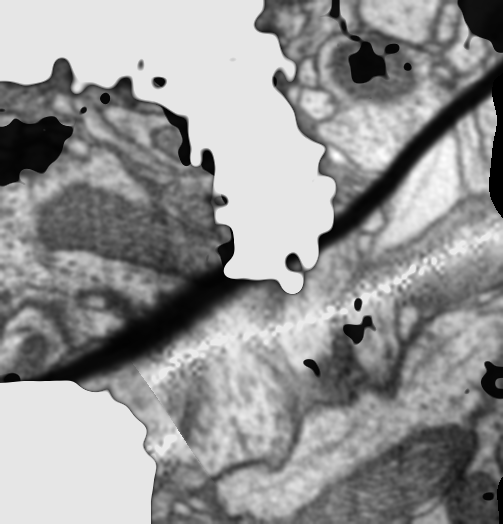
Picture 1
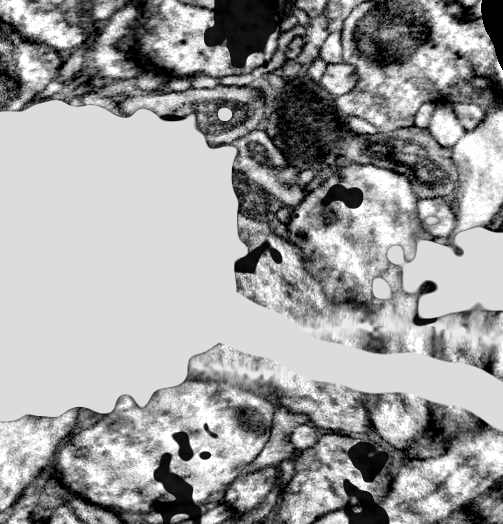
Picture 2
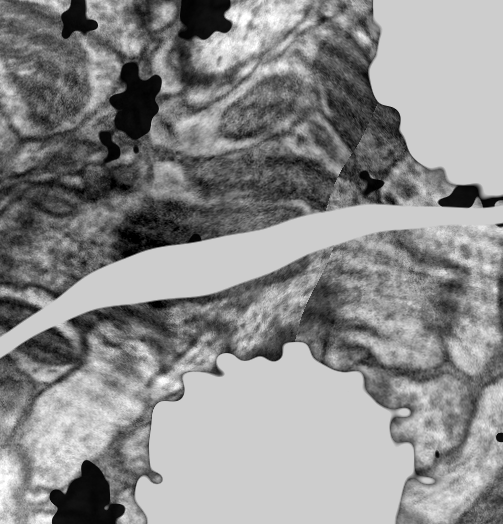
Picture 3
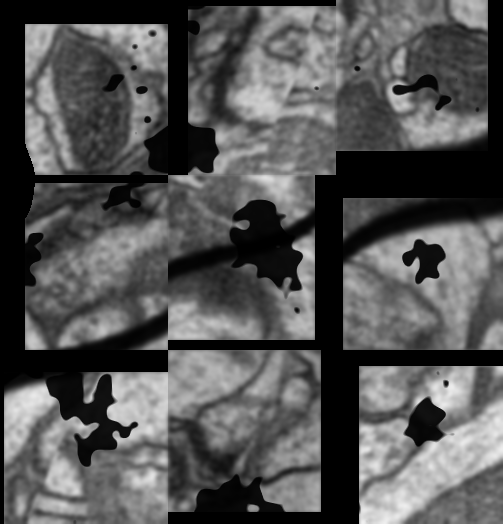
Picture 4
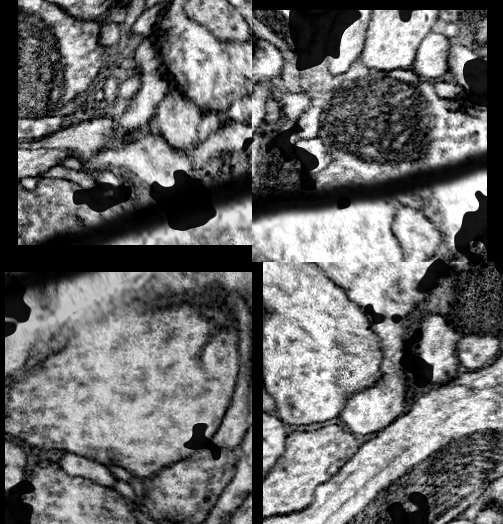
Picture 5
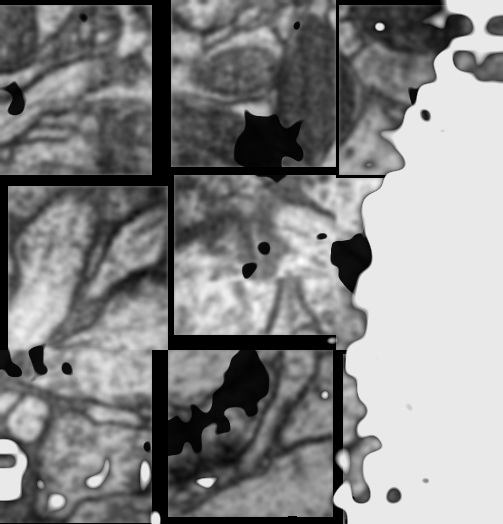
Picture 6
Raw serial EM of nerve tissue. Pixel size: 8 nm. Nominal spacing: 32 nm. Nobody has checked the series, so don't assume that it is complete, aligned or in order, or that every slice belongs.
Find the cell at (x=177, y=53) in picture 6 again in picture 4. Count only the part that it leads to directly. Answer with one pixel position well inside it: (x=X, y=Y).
(x=226, y=134)

